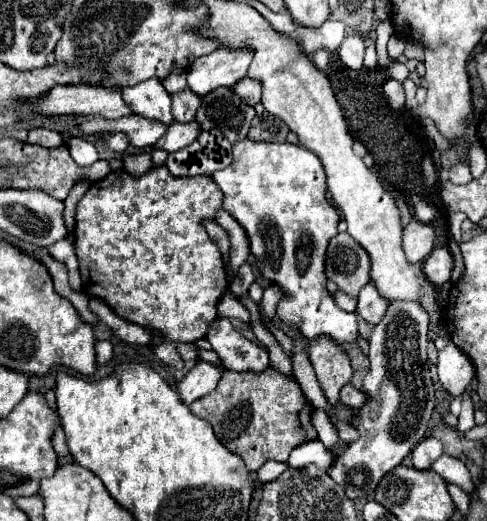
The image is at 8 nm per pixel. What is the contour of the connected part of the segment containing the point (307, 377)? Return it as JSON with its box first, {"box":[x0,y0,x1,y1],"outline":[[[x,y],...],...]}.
{"box":[292,340,330,414],"outline":[[[294,340],[294,358],[292,358],[292,366],[294,366],[294,374],[296,374],[296,380],[306,396],[306,400],[310,402],[310,406],[314,408],[322,408],[326,414],[330,414],[330,404],[326,404],[326,398],[324,398],[324,392],[314,376],[314,368],[308,360],[308,356],[304,354],[302,350],[302,342],[300,340]]]}

